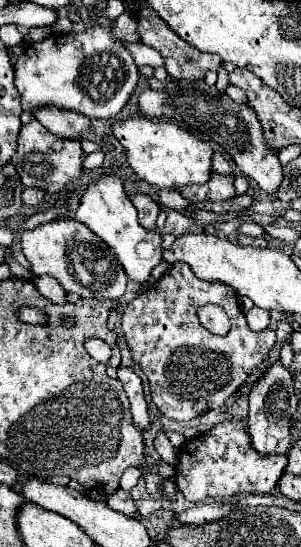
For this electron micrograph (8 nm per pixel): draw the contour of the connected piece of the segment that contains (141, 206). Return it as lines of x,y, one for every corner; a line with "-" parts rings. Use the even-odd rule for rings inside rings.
135,193
129,197
133,201
133,205
137,207
139,211
139,223
143,227
147,227
149,231
155,231
155,223
157,223
157,215
159,215
159,205
149,197
149,195
143,195
143,193

